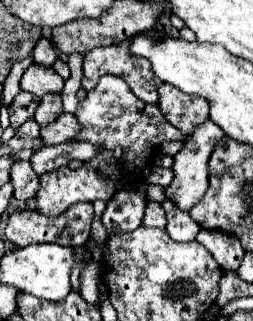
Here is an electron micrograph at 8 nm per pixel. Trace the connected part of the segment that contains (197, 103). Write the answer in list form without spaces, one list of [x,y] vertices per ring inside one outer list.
[[[171,84],[159,86],[159,108],[167,120],[187,136],[209,118],[209,104],[205,98],[185,94]]]

